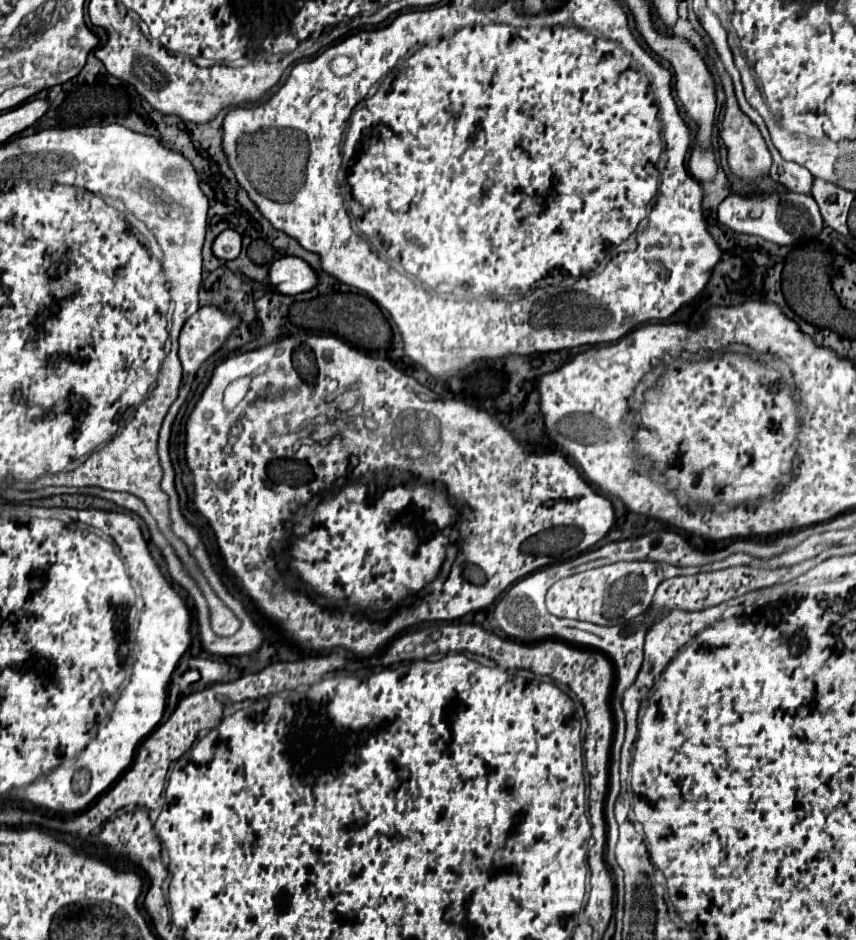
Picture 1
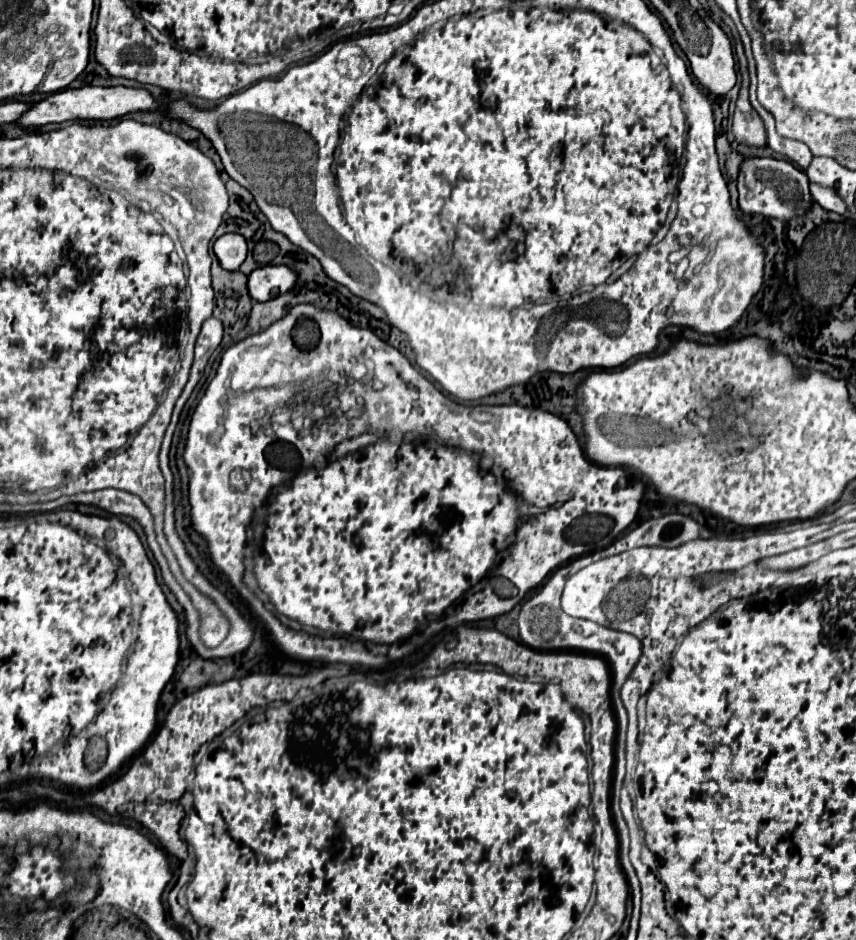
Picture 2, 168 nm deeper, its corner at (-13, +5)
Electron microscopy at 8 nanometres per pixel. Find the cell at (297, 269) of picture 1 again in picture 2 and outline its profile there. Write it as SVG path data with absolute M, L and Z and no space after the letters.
M260 266L248 276L250 296L258 302L272 300L280 294L290 292L298 282L298 272L290 266Z

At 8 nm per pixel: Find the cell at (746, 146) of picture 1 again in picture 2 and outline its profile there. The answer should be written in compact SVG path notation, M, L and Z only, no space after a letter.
M742 74L740 98L736 102L736 112L734 112L732 120L734 120L732 132L734 132L736 140L740 140L742 144L752 146L752 148L764 148L766 146L764 122L748 102L748 76L746 74Z

